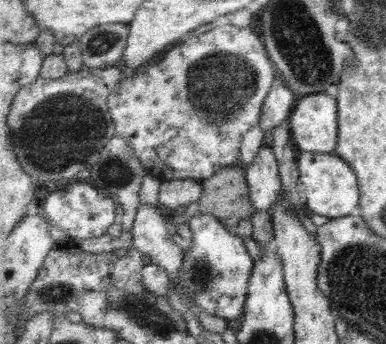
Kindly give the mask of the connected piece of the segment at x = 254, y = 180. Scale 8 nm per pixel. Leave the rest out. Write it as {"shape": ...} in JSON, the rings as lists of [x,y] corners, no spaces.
{"shape":[[[264,144],[252,165],[246,167],[251,197],[258,210],[272,210],[283,192],[284,182],[277,158],[274,148]]]}

